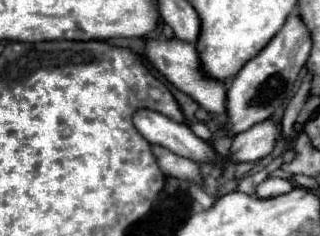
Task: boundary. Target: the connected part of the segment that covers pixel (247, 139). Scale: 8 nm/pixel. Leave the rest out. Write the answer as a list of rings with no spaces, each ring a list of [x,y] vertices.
[[[266,121],[258,123],[258,127],[252,127],[250,131],[244,131],[242,135],[236,135],[232,139],[230,157],[236,163],[248,163],[248,161],[260,161],[266,155],[270,155],[272,147],[278,139],[278,123]]]

